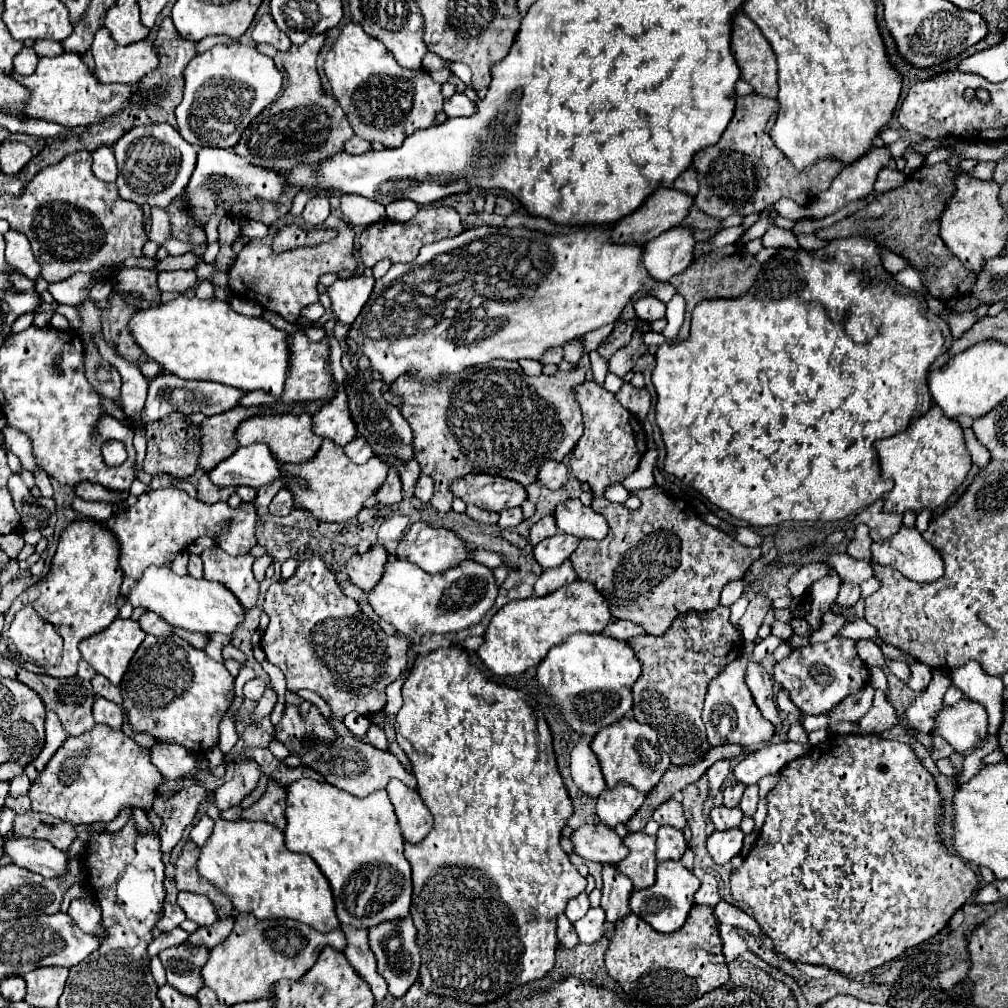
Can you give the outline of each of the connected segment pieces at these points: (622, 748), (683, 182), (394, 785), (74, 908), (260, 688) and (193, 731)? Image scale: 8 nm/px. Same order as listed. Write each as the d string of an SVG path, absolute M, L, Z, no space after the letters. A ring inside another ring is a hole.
M624 716L618 722L600 730L600 734L596 734L592 740L592 750L600 760L602 774L604 774L608 788L616 786L616 782L620 782L620 780L626 780L636 790L646 794L652 790L652 786L656 786L656 782L660 780L660 774L664 774L664 770L668 770L668 764L670 764L668 754L660 748L656 730L652 730L648 724L636 722L630 716ZM638 740L640 740L640 754L636 750Z
M690 166L684 174L680 174L674 182L674 188L676 190L682 190L682 192L688 192L692 196L696 196L696 190L698 190L698 180L696 180L696 170Z
M396 780L388 782L386 792L394 806L404 842L408 842L408 844L422 842L428 836L428 832L432 830L432 814L422 804L422 798L418 796L418 792L410 790L408 786L404 786Z
M78 898L70 902L68 914L74 918L74 922L90 934L100 934L102 936L102 912L100 906L94 898Z
M254 678L254 680L244 684L244 698L260 700L262 694L264 694L264 688L266 688L266 682L262 678Z
M146 636L124 674L122 688L124 688L122 708L126 710L126 720L134 732L146 732L160 742L180 744L198 758L206 756L206 752L218 744L220 720L224 718L234 700L234 678L224 668L224 664L212 660L204 650L190 646L180 636L172 638Z

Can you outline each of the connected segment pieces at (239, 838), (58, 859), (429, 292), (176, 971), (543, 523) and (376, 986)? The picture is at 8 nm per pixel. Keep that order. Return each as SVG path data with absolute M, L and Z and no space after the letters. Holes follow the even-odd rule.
M210 798L208 816L216 820L216 826L202 846L196 870L202 878L220 886L238 912L252 912L256 918L292 918L320 932L340 926L334 912L332 888L312 858L286 850L282 832L266 822L230 822L218 814L220 810L214 798Z
M10 838L6 842L6 854L14 864L44 878L62 878L68 872L68 856L54 848L48 840Z
M502 226L502 228L470 228L454 238L444 238L440 242L432 242L428 246L424 246L420 250L420 254L416 256L416 260L408 262L408 264L392 264L392 268L376 280L376 286L370 294L370 300L366 302L366 306L362 308L360 316L354 320L350 334L346 338L348 344L348 352L364 352L370 358L370 364L374 370L378 370L384 378L384 382L392 384L400 374L414 374L418 376L424 384L438 384L442 376L446 374L456 374L468 366L476 366L476 364L484 364L484 362L492 362L496 358L504 358L504 360L520 360L520 358L540 358L548 348L552 346L564 346L576 338L586 336L588 332L602 328L606 324L612 324L618 320L618 316L622 314L624 306L632 300L634 294L638 294L640 290L648 290L654 298L658 298L660 302L668 304L670 298L676 294L676 290L672 288L670 282L656 282L646 268L642 266L642 246L638 246L636 242L614 242L610 236L610 232L604 228L594 228L594 230L570 230L568 234L544 234L542 230L534 230L534 228L526 228L526 226ZM352 336L362 336L362 344L352 338Z
M184 942L180 946L162 950L160 960L166 968L166 982L186 996L196 996L196 992L202 988L200 970L208 960L208 950L204 946Z
M544 516L540 522L536 522L530 530L530 542L536 546L538 542L542 542L544 538L550 538L558 534L558 528L556 528L556 522L554 522L554 516Z
M340 926L340 928L348 940L344 948L348 962L370 984L376 1002L384 1000L384 996L388 994L388 986L384 986L384 980L380 978L380 974L376 974L376 958L372 958L372 952L368 946L368 930L354 928L354 926Z

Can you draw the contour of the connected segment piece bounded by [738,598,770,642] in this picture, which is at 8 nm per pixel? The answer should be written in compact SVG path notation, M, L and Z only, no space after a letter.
M752 598L750 600L748 610L744 612L744 616L738 622L738 628L740 628L740 632L742 632L742 636L744 636L746 642L752 642L756 638L758 628L762 624L768 608L770 608L770 604L764 598Z

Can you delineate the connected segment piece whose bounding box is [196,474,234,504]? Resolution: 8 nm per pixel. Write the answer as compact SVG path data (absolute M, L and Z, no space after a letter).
M200 476L198 484L198 500L206 502L206 504L216 504L216 502L226 502L228 496L234 492L234 488L230 486L212 486L212 482L208 482L208 476Z

